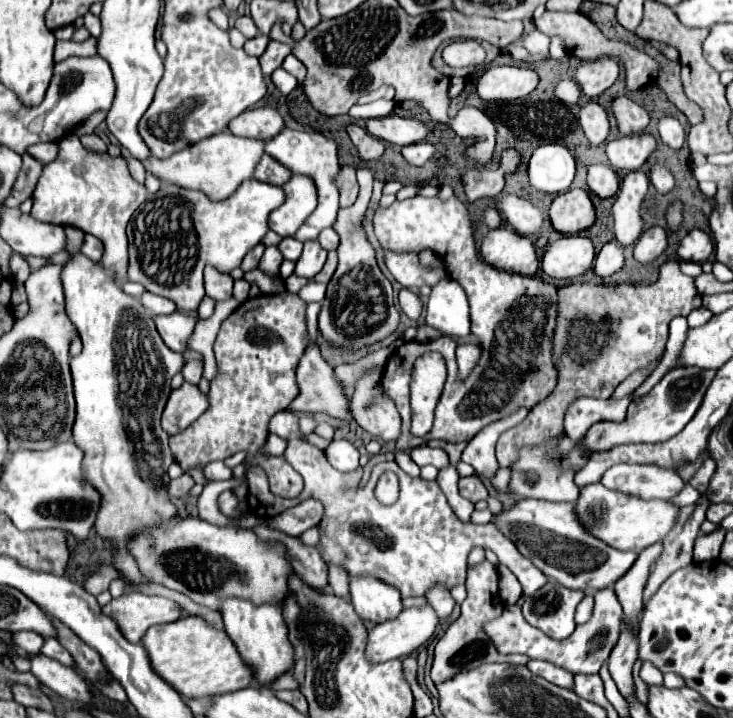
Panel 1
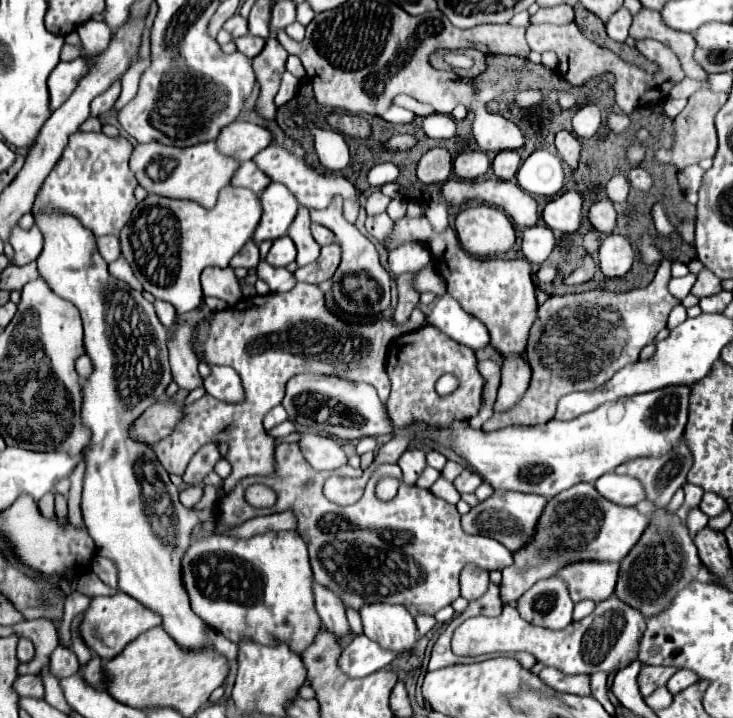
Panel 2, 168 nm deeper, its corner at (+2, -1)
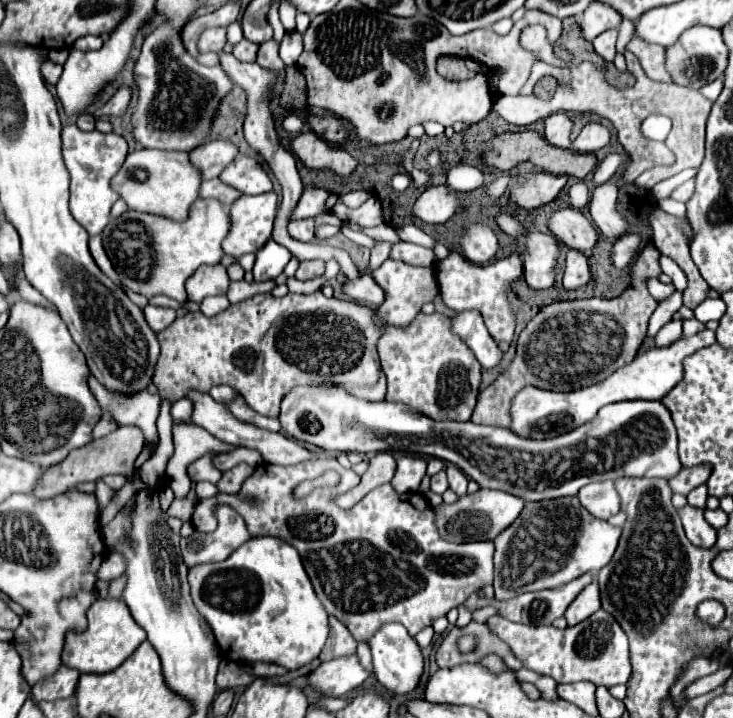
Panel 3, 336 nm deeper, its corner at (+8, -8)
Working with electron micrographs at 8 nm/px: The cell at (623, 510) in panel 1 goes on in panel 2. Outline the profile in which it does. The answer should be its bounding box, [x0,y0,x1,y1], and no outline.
[500,484,648,604]

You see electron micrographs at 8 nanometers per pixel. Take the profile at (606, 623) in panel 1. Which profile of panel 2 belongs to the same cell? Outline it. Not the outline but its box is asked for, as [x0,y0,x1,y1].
[452,596,646,674]

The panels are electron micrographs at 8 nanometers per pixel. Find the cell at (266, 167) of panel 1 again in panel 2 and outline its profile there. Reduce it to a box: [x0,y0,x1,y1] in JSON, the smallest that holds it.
[230,160,270,194]

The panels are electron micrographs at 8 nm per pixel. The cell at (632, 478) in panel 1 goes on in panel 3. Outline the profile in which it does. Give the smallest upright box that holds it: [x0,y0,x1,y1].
[578,483,620,519]

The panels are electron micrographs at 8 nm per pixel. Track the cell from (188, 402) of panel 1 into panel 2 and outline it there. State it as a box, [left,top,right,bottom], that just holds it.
[128,402,184,446]

